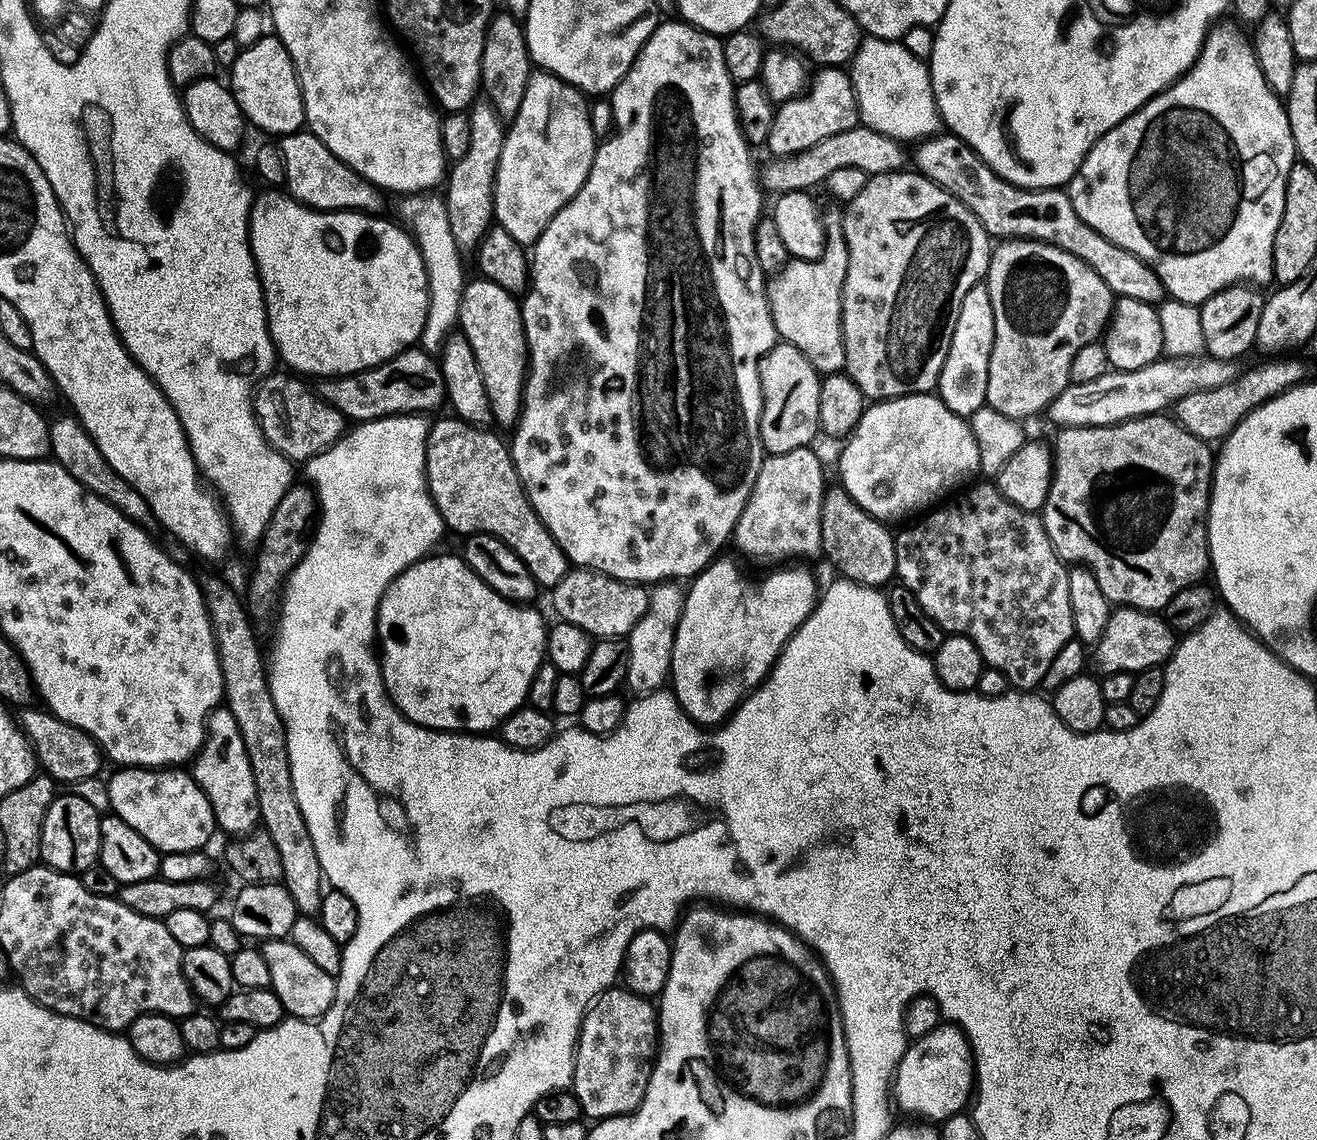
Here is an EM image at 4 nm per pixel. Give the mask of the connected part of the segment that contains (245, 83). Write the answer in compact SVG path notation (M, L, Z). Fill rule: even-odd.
M265 34L256 45L243 49L230 76L232 92L251 127L253 124L275 138L289 136L305 127L302 86L294 62L279 36Z

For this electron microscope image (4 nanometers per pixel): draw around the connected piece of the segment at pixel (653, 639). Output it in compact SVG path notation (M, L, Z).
M665 582L651 589L646 618L642 618L642 622L638 622L638 626L634 626L632 633L626 637L630 650L630 670L626 688L627 691L633 692L633 697L649 696L661 691L669 683L674 642L684 613L685 599L685 589L676 582Z

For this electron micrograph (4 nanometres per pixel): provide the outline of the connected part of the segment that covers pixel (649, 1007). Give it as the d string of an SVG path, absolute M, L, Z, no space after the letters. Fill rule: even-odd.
M616 986L588 1009L580 1028L572 1088L581 1110L592 1122L630 1116L640 1109L646 1098L659 1043L658 1008L651 999Z

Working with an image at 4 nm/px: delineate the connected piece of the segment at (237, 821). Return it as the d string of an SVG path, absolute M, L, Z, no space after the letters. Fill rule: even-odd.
M226 706L217 708L209 718L204 748L196 755L190 771L206 798L210 798L216 827L221 833L229 832L229 837L241 838L257 831L260 807L256 801L258 786L254 786L254 766L250 766L250 754L246 754L246 738L242 738L238 718Z

